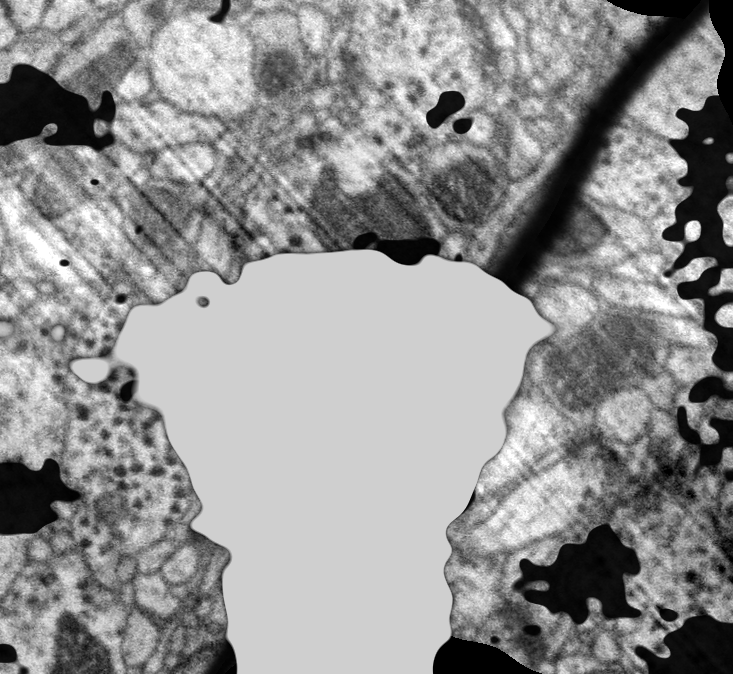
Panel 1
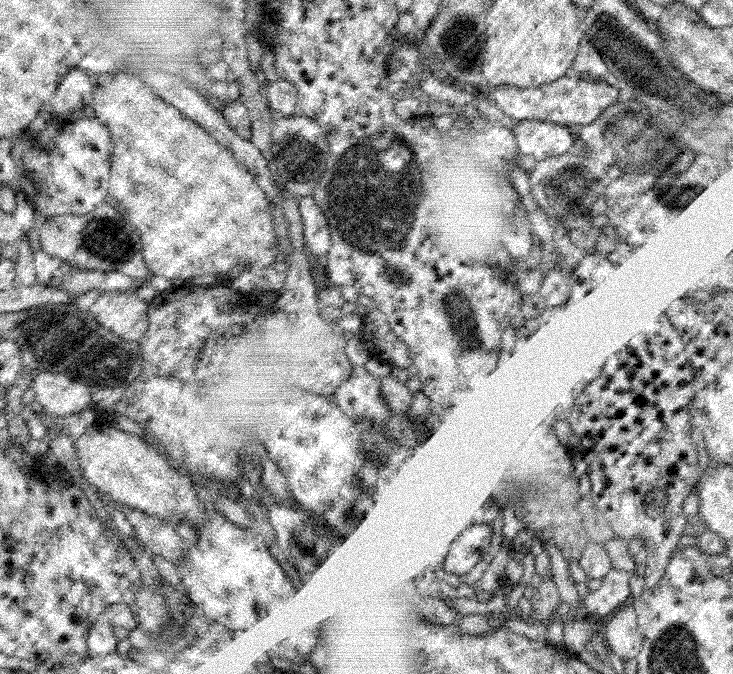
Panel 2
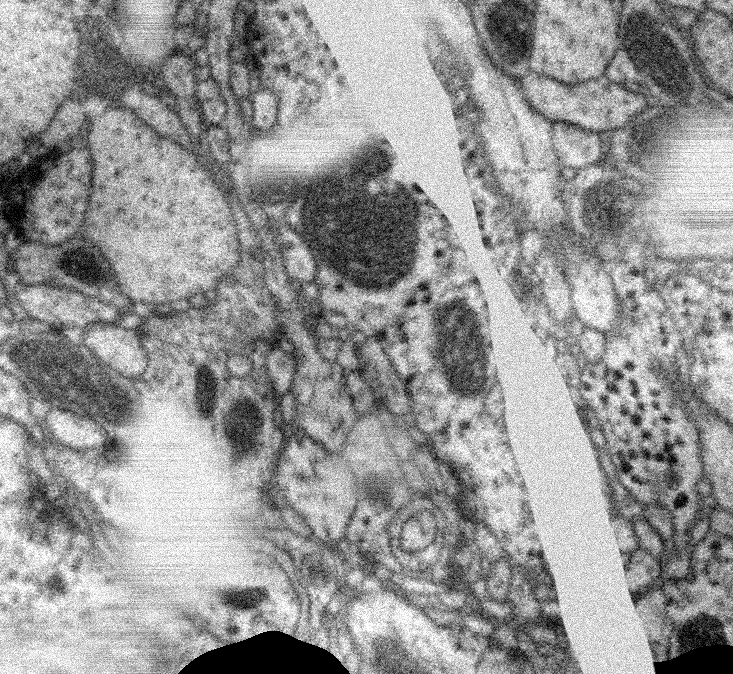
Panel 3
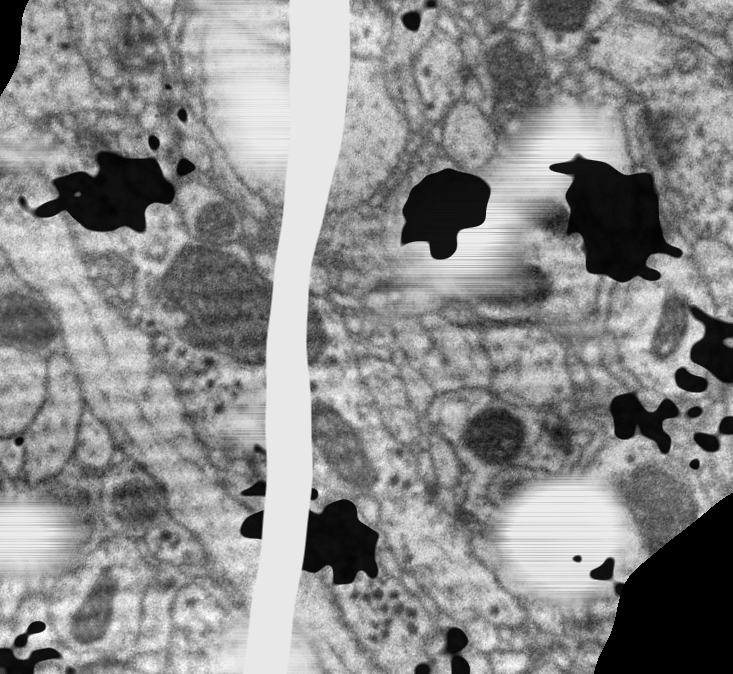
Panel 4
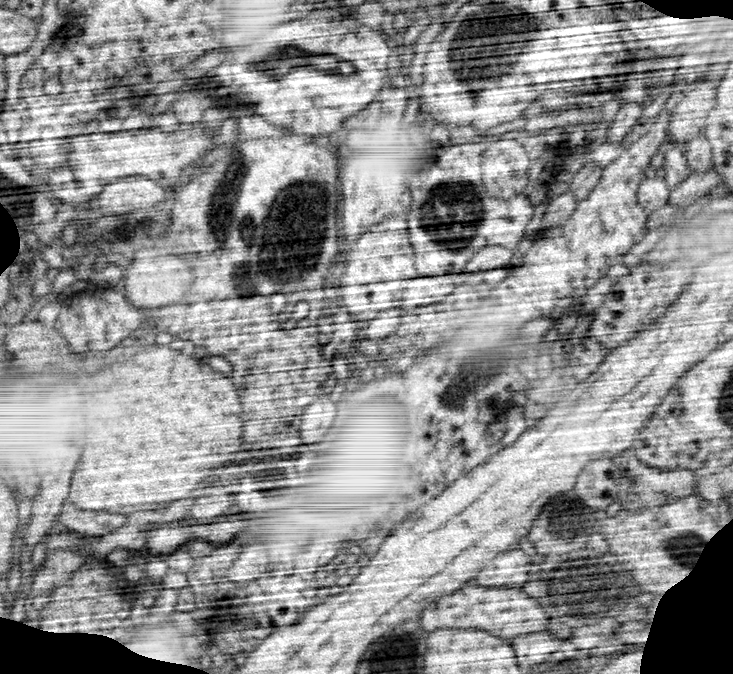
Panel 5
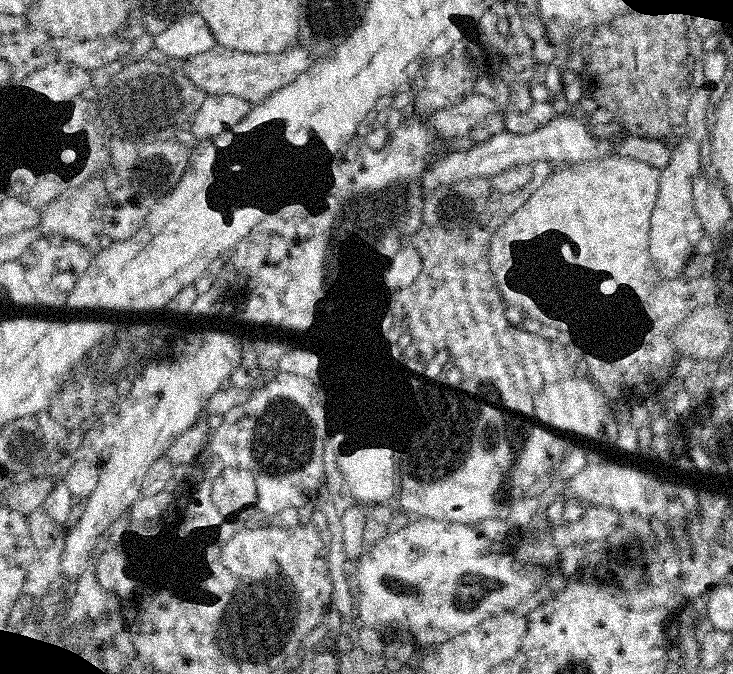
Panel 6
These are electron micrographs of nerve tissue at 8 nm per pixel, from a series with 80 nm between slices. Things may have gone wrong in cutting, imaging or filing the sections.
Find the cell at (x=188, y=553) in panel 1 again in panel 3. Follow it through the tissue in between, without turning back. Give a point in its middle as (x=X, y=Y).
(x=620, y=533)

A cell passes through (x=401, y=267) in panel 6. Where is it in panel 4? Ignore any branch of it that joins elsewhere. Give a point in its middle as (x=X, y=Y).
(x=315, y=276)

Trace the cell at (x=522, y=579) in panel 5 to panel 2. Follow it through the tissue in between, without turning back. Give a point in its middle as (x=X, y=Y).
(x=541, y=140)

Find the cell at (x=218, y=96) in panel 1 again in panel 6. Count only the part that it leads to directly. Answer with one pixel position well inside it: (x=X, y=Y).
(x=251, y=2)

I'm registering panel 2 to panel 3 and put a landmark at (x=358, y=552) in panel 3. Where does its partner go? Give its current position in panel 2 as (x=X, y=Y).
(x=354, y=518)

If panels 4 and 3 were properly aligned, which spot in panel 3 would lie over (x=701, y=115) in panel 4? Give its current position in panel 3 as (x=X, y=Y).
(x=16, y=547)

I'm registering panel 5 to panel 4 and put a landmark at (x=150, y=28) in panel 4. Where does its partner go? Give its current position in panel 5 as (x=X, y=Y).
(x=90, y=570)

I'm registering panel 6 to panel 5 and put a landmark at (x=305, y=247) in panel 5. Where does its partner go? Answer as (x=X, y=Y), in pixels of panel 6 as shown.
(x=433, y=415)

